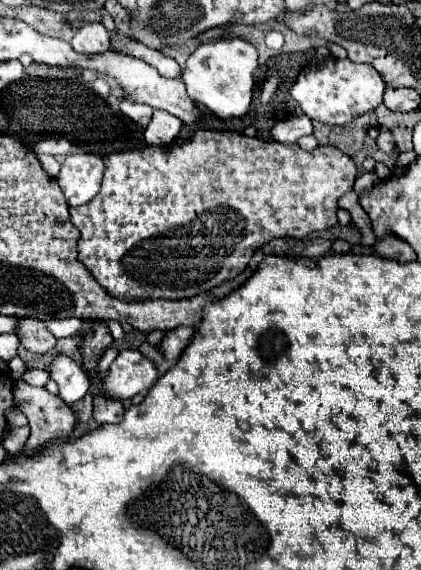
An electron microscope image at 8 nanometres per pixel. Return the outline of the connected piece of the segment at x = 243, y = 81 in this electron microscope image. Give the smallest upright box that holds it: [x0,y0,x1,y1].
[181,38,259,118]

